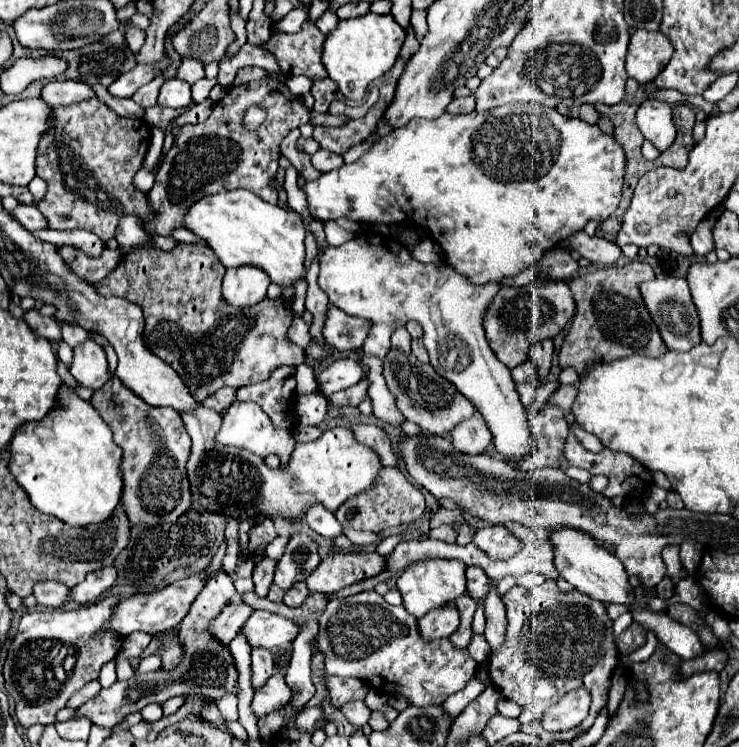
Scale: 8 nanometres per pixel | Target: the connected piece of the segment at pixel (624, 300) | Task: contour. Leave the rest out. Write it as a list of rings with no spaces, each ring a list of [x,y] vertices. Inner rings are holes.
[[[633,261],[621,267],[605,267],[591,273],[581,273],[571,279],[569,287],[575,295],[577,313],[561,345],[559,367],[573,367],[579,375],[583,375],[583,371],[595,363],[611,363],[633,353],[643,353],[647,357],[663,355],[667,347],[639,293],[639,283],[653,277],[653,269],[645,261]]]

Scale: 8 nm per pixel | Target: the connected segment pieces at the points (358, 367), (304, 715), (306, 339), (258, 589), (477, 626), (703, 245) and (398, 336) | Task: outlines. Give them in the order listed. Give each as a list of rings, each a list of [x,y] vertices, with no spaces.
[[[343,357],[343,359],[335,359],[331,361],[319,375],[319,391],[323,395],[331,395],[335,391],[347,389],[355,383],[359,383],[365,377],[365,369],[357,359],[351,357]]]
[[[307,707],[299,713],[299,717],[295,719],[295,727],[299,727],[299,731],[315,731],[315,723],[321,719],[321,707]]]
[[[295,315],[293,317],[293,325],[289,329],[289,339],[293,343],[297,343],[299,347],[307,347],[307,343],[311,343],[311,335],[309,335],[309,325],[305,323],[303,317]]]
[[[263,557],[257,561],[257,565],[253,569],[253,581],[255,581],[255,593],[259,597],[265,597],[269,593],[269,587],[273,583],[273,575],[275,575],[275,567],[277,567],[275,559]]]
[[[477,603],[477,609],[474,613],[472,628],[477,634],[483,635],[486,625],[486,619],[484,614],[484,605],[482,603]]]
[[[703,219],[697,229],[691,235],[691,247],[695,251],[695,255],[703,257],[707,255],[715,245],[713,245],[713,235],[711,235],[711,227],[713,227],[713,219]]]
[[[399,327],[399,329],[391,335],[391,347],[393,347],[393,349],[399,349],[399,351],[411,353],[411,335],[407,333],[405,327]]]

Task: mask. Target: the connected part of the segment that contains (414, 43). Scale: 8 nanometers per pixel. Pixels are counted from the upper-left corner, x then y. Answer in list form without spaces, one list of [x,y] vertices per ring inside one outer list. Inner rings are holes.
[[[410,26],[407,30],[407,39],[405,39],[403,49],[401,49],[401,57],[407,61],[407,59],[417,51],[417,49],[419,49],[419,41],[417,41],[414,29]]]

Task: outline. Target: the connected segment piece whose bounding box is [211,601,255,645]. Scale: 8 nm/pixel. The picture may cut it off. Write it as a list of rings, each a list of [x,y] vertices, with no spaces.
[[[237,601],[237,603],[231,603],[223,609],[223,613],[213,621],[213,627],[211,627],[211,633],[223,643],[227,645],[235,635],[237,631],[241,629],[241,625],[251,617],[251,611],[255,611],[253,607],[249,607],[247,603],[243,601]]]

